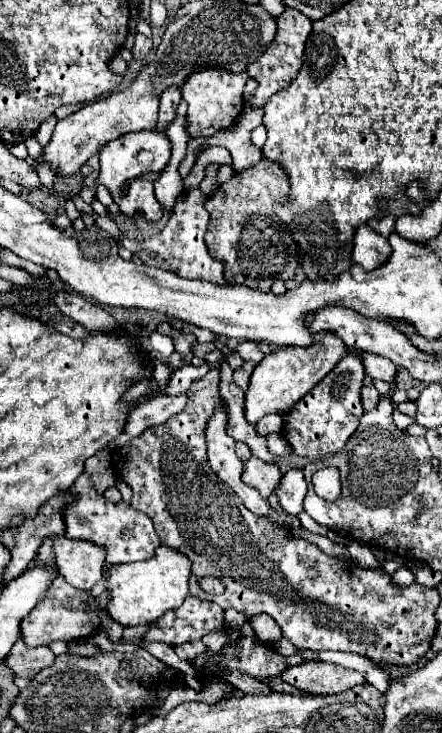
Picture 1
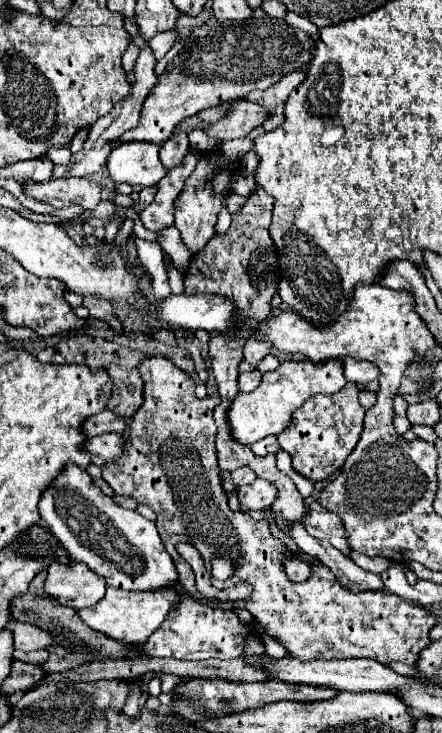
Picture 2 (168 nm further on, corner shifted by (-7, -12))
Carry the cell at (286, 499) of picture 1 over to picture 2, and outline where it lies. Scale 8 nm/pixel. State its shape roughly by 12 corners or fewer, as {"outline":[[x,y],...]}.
{"outline":[[311,502],[303,526],[345,556],[351,554],[337,514]]}

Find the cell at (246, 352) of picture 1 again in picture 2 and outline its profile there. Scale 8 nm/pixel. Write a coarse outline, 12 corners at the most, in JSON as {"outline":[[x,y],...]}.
{"outline":[[249,340],[245,360],[257,366],[269,352],[269,344]]}

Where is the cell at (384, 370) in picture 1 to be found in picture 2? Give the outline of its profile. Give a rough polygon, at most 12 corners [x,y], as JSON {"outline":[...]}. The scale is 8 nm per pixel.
{"outline":[[341,358],[345,378],[353,384],[377,380],[371,362]]}

